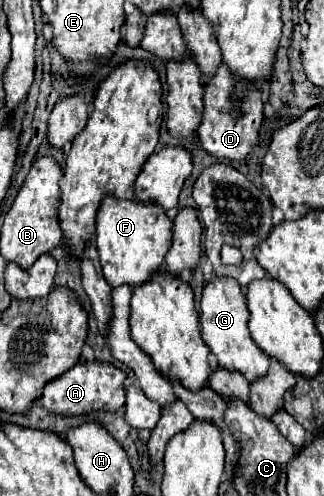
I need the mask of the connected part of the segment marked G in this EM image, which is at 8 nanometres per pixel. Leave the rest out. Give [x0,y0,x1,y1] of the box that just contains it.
[201,278,269,382]

